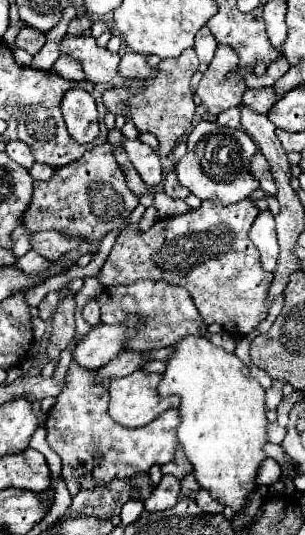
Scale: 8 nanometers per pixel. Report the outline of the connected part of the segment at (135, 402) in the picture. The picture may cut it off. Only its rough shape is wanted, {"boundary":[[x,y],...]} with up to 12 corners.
{"boundary":[[136,371],[110,381],[108,415],[144,427],[178,397],[156,391],[162,375]]}

